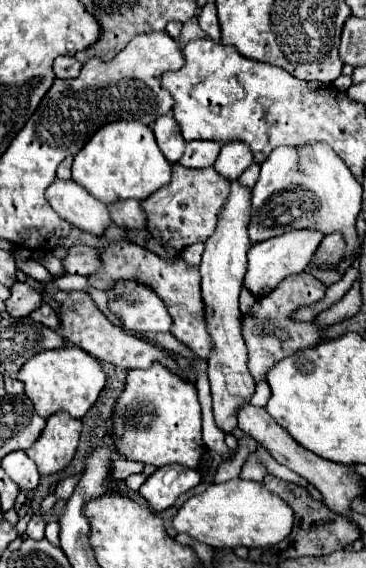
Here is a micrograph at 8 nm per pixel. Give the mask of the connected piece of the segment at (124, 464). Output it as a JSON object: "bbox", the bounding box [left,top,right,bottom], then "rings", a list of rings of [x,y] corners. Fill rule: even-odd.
{"bbox":[111,457,143,479],"rings":[[[115,457],[111,461],[111,475],[115,475],[115,479],[127,479],[133,473],[141,473],[143,471],[143,463],[139,461],[129,461],[129,459],[119,459]]]}

